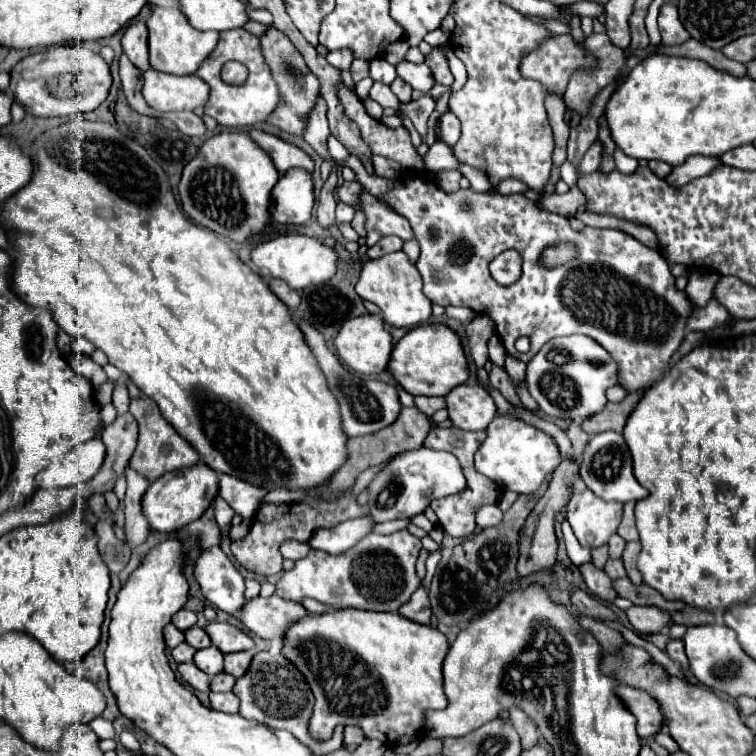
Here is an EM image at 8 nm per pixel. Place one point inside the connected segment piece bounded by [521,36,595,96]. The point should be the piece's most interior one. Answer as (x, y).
(556, 59)

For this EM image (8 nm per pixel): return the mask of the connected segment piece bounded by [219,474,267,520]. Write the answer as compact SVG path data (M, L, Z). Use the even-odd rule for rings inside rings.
M219 474L221 478L221 490L219 496L229 502L229 506L243 518L251 520L253 512L261 504L261 500L267 496L267 492L259 486L253 486L241 478L229 476L229 474Z

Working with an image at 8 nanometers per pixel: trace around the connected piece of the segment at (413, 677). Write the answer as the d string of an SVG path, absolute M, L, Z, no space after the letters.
M357 608L329 610L321 616L307 614L295 620L283 636L283 656L295 664L305 676L313 696L313 716L309 718L309 734L325 742L331 738L337 724L361 726L367 738L395 746L399 736L421 734L421 718L425 710L445 708L441 664L449 650L447 638L433 626L423 626L397 612L369 612Z

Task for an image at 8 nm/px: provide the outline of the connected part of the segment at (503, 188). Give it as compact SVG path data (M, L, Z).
M505 180L505 182L501 182L497 186L497 190L501 194L517 194L517 192L527 192L529 188L523 182L519 182L519 180Z

